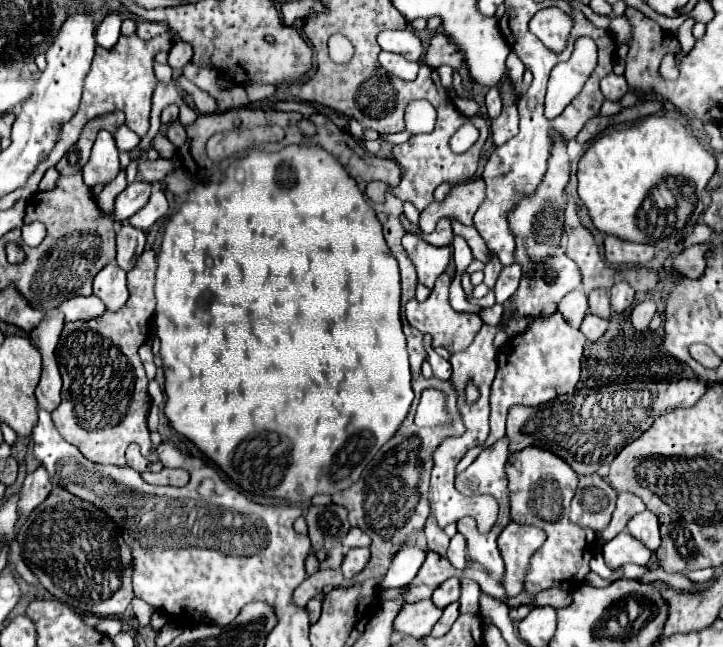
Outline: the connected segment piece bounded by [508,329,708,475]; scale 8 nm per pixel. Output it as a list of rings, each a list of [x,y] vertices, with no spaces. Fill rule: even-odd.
[[[634,331],[638,349],[630,357],[630,377],[642,377],[604,387],[584,387],[572,395],[562,395],[562,401],[544,403],[538,407],[512,407],[508,413],[508,439],[510,451],[518,453],[526,447],[540,447],[562,457],[578,475],[596,473],[600,465],[610,463],[628,443],[638,439],[646,429],[652,427],[658,415],[680,407],[692,407],[704,393],[706,383],[700,379],[680,379],[678,363],[668,357],[662,345],[662,337],[652,331]]]

